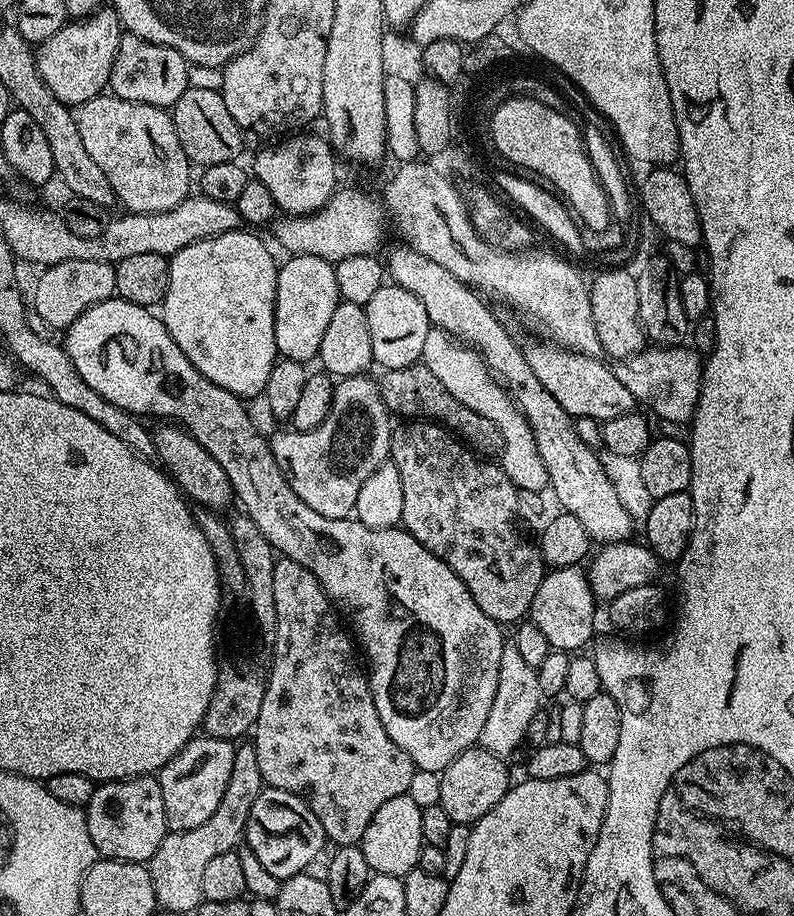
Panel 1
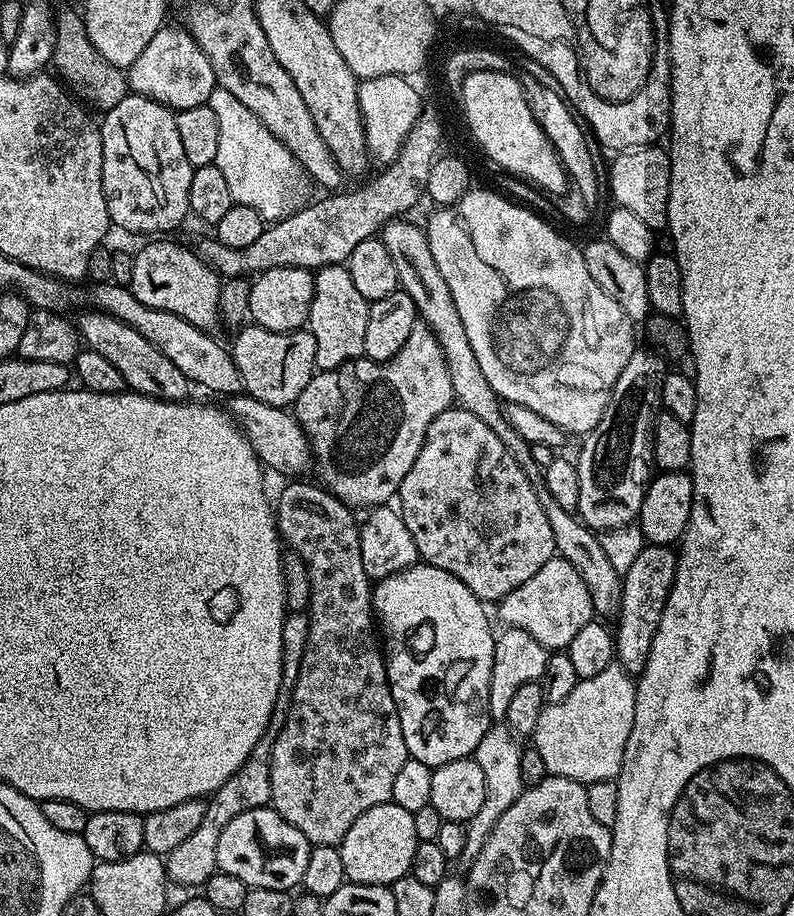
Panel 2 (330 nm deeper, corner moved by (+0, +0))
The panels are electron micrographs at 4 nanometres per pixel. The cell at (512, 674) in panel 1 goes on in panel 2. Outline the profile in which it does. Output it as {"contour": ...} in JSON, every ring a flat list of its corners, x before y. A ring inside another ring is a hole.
{"contour":[[495,723,488,728,482,741,479,742,474,753,474,758,481,767,483,777,486,779,486,797,478,814,467,821,467,842,464,847,463,857,468,860,475,859,485,845,486,838,493,832,497,820,514,804,526,787,522,772,522,756,519,744,509,732,506,724]]}

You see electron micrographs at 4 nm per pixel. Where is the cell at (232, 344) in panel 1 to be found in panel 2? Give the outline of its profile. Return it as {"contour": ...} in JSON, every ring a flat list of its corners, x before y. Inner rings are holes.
{"contour":[[156,238,140,253,135,253,132,261,131,290,142,302,151,308,166,310,186,318,194,326,212,330,221,319,219,310,219,292,221,277,217,276,206,261,196,255,191,247,183,248,180,244,171,244,168,238]]}

